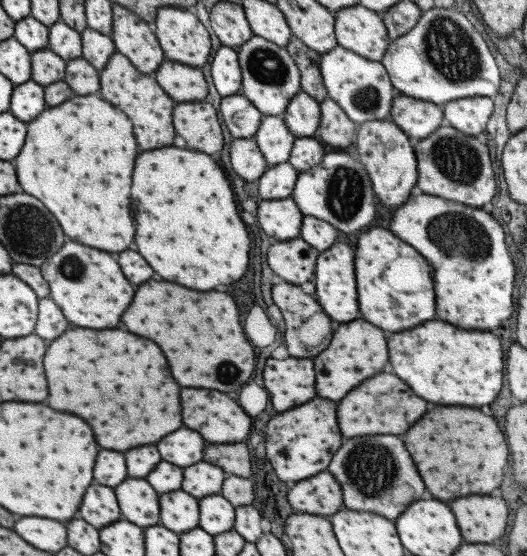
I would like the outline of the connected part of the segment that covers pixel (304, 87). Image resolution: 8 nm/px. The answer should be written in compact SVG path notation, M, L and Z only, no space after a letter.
M291 35L285 49L299 71L300 92L308 94L317 103L322 102L327 96L327 91L324 89L319 72L321 54L302 44L294 35Z

